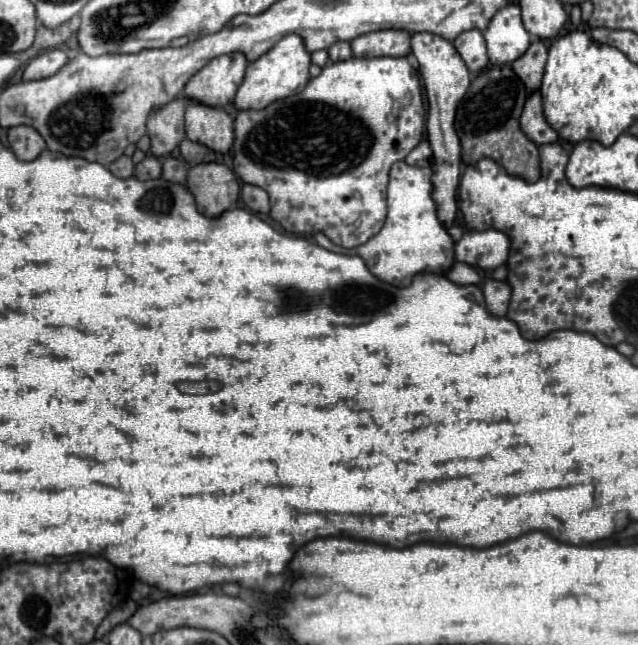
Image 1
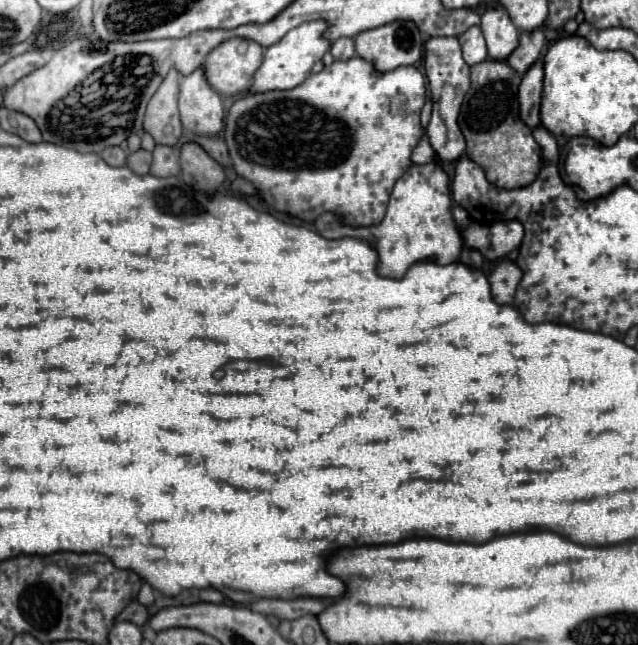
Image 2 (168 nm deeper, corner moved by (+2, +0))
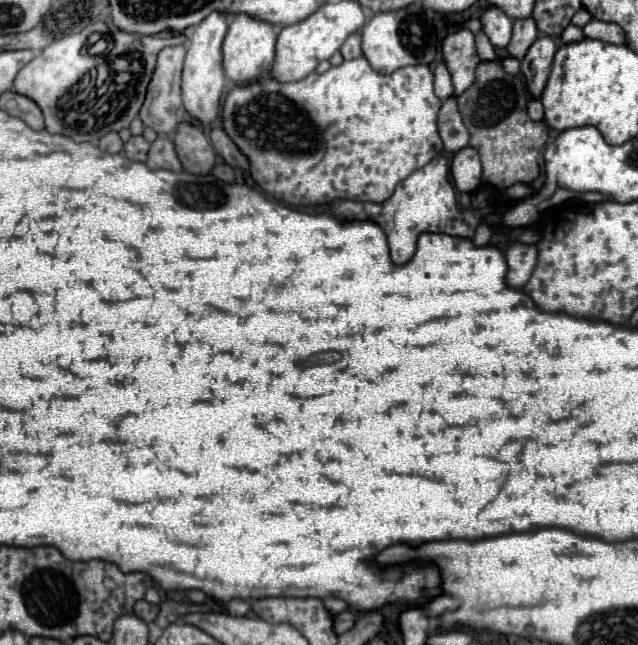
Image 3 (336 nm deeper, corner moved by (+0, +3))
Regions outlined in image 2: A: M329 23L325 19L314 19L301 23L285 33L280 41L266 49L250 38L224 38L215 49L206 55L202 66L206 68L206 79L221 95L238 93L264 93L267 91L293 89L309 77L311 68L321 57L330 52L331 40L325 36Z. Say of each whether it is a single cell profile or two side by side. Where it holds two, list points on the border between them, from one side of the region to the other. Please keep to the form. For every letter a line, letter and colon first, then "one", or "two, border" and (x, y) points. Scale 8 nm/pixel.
A: two, border (265, 49), (261, 64), (253, 75), (253, 80), (249, 87), (250, 91)

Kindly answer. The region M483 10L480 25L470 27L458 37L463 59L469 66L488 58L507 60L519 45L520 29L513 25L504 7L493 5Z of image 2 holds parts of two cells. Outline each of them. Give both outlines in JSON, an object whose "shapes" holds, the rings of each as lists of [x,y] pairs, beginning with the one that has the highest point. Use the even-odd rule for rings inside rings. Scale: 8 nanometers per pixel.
{"shapes":[[[[500,5],[481,11],[480,27],[485,37],[488,58],[504,61],[519,45],[520,29],[513,25],[506,9]]],[[[470,27],[458,38],[462,48],[463,59],[469,66],[477,65],[477,63],[488,59],[485,37],[483,37],[480,27]]]]}

